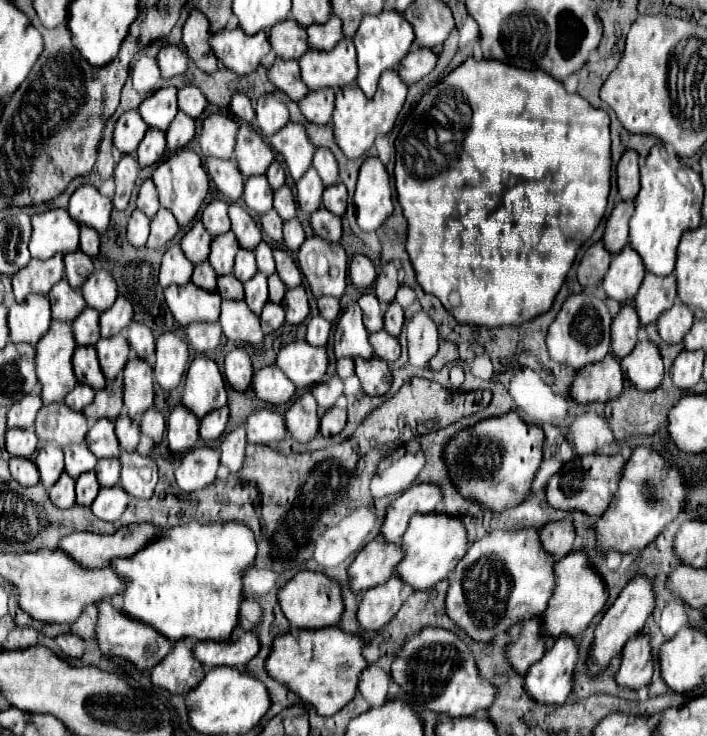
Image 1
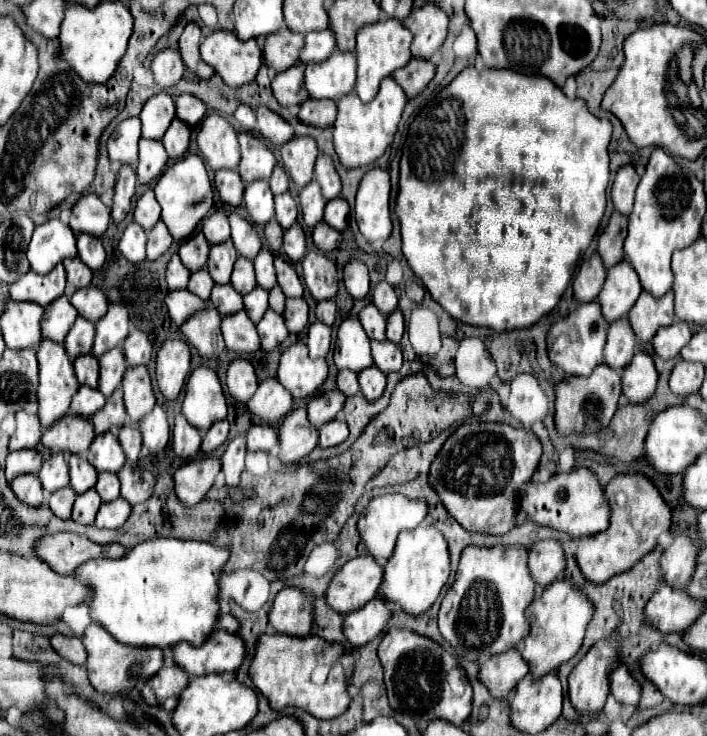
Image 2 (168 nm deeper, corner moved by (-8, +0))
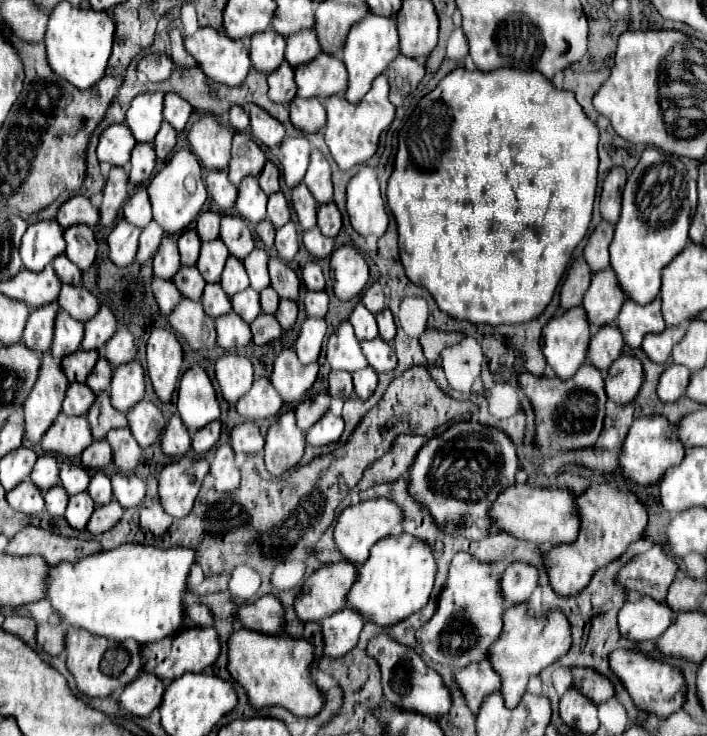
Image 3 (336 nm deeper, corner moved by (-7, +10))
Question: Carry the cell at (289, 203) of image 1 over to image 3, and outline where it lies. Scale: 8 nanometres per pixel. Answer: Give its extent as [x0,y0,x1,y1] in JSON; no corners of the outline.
[268,191,292,227]

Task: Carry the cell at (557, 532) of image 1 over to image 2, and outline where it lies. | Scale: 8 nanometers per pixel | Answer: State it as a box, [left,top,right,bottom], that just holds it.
[529,541,565,589]

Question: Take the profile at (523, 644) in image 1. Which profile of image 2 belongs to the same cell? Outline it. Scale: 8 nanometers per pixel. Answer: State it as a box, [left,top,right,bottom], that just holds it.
[477,649,529,699]

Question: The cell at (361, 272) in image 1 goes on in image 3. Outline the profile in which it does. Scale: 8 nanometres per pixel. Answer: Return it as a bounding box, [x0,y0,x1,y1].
[330,245,368,301]

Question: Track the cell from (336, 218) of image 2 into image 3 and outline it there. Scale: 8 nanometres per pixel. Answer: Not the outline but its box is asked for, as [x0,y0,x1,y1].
[318,201,342,237]

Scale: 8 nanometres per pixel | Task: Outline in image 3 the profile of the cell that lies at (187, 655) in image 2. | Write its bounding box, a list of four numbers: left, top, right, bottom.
[144,627,220,683]

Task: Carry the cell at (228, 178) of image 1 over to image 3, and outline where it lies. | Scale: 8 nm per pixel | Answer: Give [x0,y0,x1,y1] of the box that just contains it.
[204,169,238,211]

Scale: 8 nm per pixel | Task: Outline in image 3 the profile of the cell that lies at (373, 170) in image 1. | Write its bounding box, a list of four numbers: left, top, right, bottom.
[346,165,388,237]

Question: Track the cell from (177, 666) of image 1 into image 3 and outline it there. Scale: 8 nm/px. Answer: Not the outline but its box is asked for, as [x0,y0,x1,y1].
[118,671,166,717]

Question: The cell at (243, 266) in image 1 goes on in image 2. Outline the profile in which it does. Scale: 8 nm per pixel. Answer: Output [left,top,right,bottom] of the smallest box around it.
[231,257,255,295]

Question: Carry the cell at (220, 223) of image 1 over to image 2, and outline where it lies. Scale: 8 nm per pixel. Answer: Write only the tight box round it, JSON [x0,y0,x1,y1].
[203,211,231,245]

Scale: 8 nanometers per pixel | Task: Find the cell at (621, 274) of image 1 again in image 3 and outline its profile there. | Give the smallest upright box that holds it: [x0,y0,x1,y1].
[584,267,626,327]

